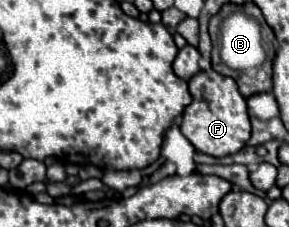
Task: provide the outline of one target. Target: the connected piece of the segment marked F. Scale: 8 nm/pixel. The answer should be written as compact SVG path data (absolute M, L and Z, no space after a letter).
M200 71L190 79L190 93L194 101L184 109L180 131L202 153L224 157L238 153L250 139L250 115L246 99L240 95L236 81L216 71Z

